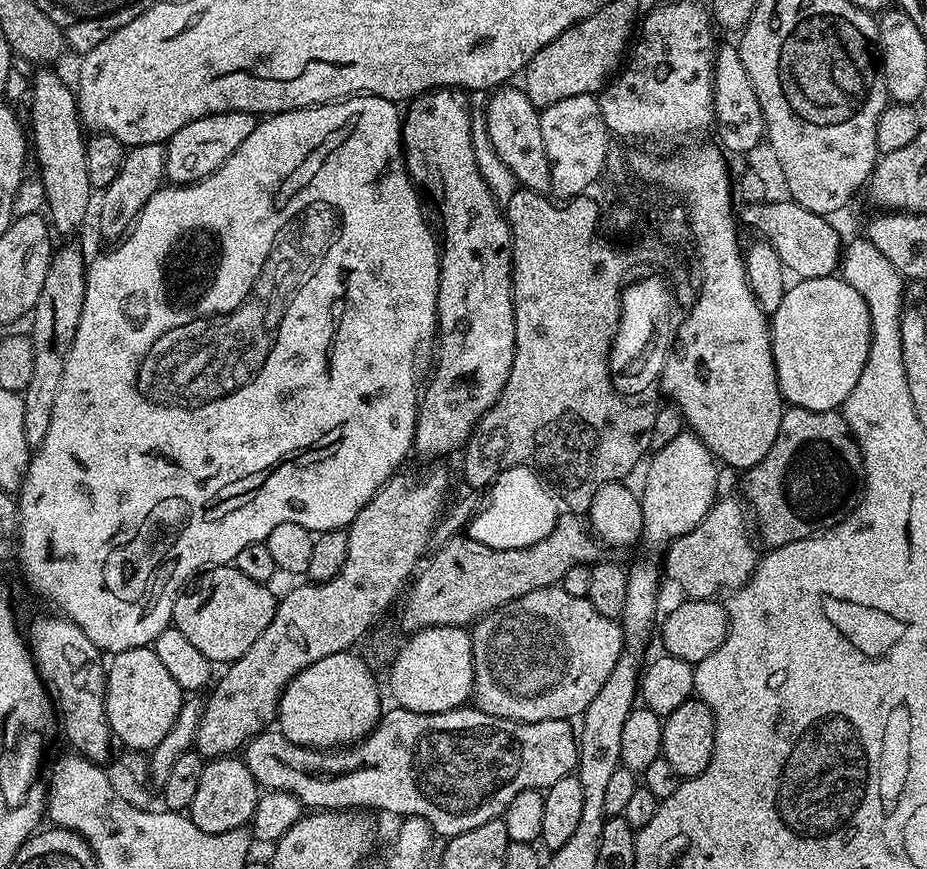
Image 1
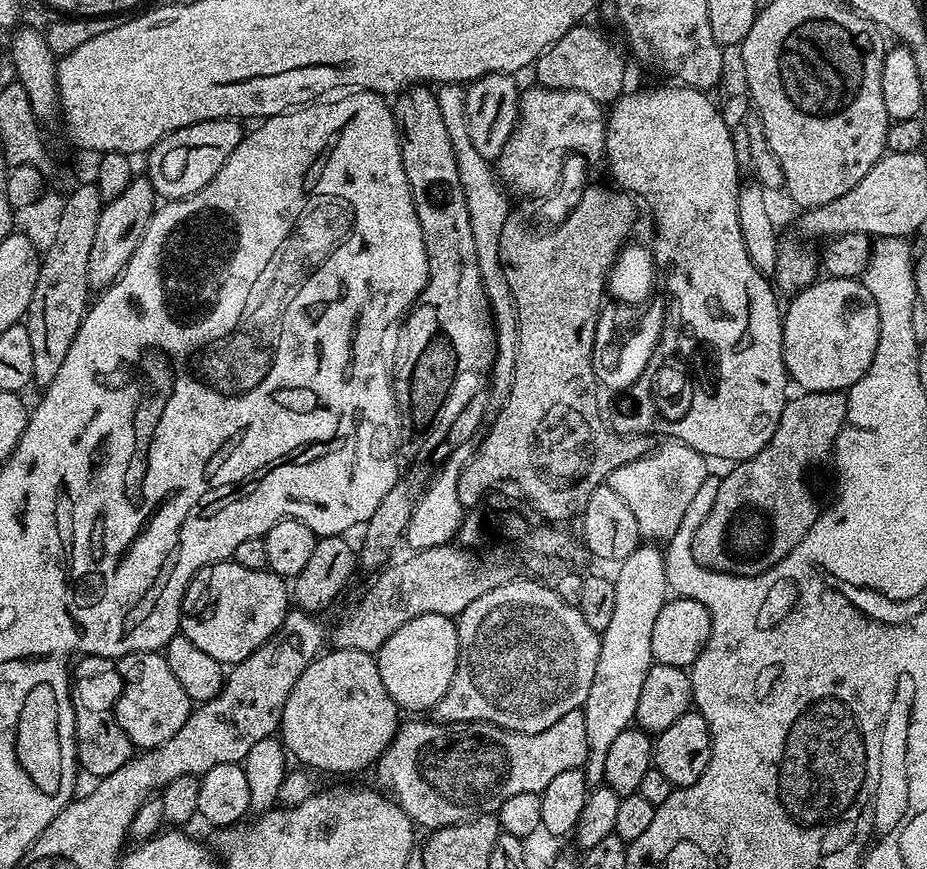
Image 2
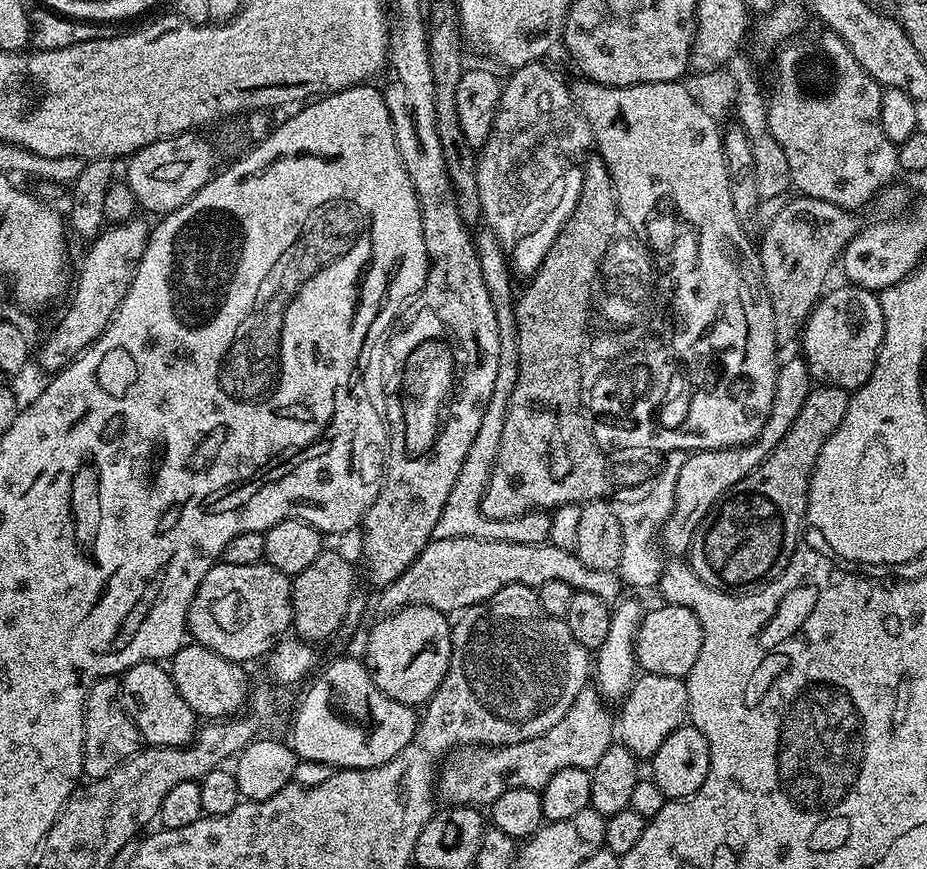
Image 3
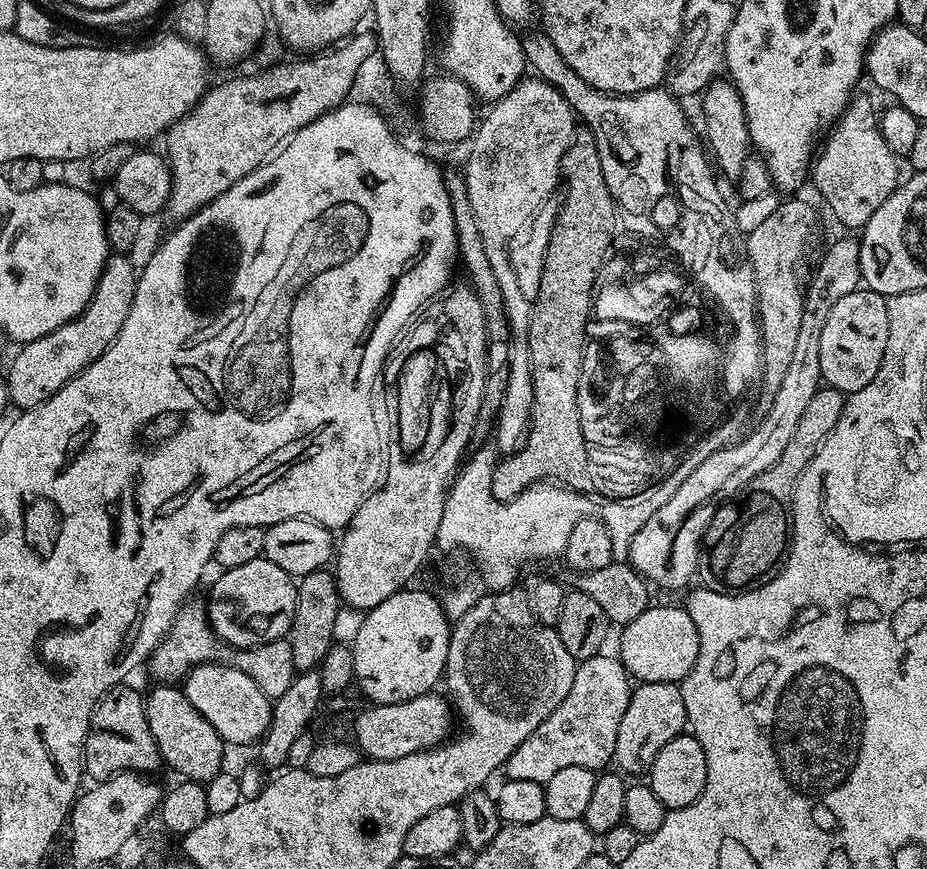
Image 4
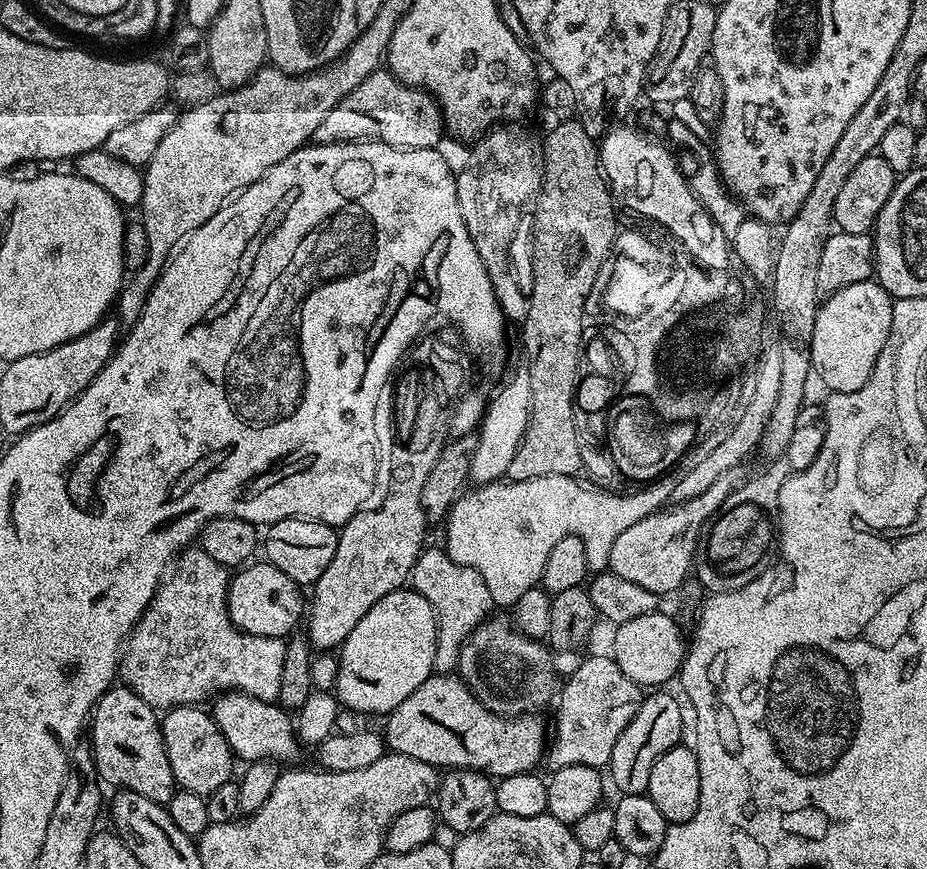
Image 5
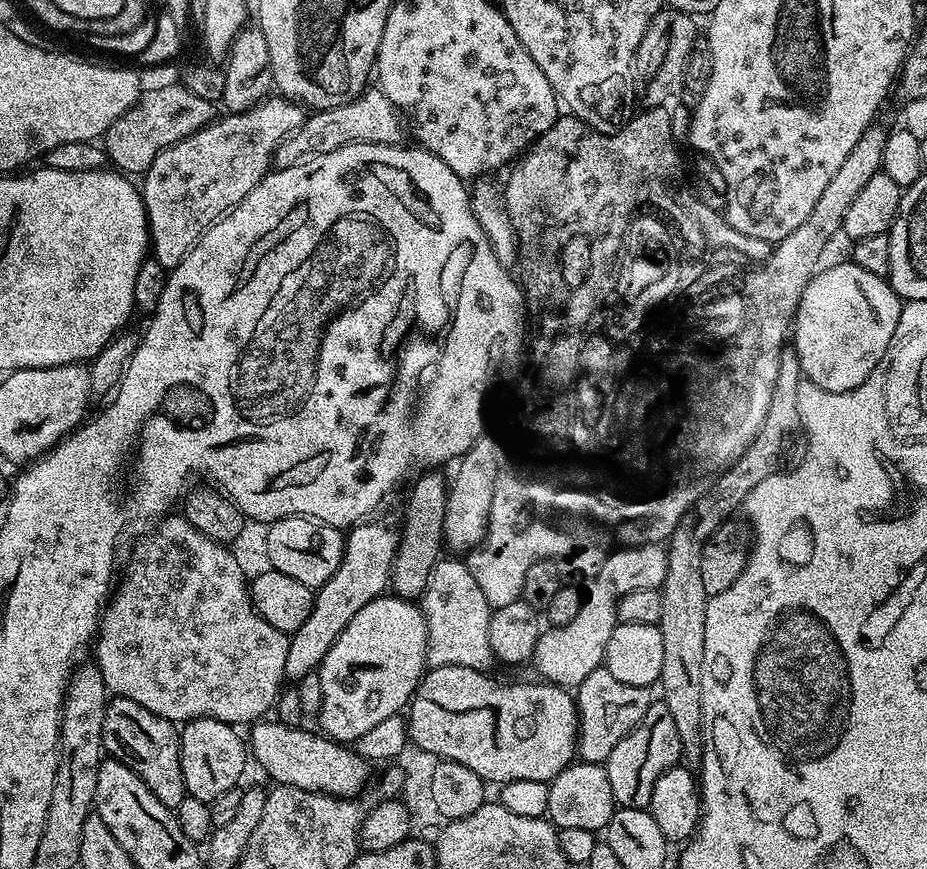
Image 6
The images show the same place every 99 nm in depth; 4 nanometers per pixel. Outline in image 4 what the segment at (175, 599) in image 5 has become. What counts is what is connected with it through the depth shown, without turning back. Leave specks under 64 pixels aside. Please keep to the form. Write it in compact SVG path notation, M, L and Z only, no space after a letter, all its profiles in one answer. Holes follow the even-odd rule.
M185 602L180 605L170 630L147 659L146 669L148 668L149 674L153 676L153 681L161 684L180 682L197 664L219 662L242 670L242 674L250 674L250 678L254 678L254 682L258 682L258 690L262 690L262 694L271 701L275 701L280 695L285 694L293 677L297 675L287 639L259 644L256 648L231 647L225 644L212 629L212 624L208 621L207 607L203 603L192 603Z

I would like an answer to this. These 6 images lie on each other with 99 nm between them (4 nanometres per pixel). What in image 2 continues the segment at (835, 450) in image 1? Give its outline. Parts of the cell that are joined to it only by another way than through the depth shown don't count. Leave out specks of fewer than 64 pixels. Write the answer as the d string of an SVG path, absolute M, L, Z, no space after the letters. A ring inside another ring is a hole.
M801 391L799 394L793 395L787 401L782 410L782 418L778 418L778 426L774 430L774 434L770 438L770 442L766 442L766 446L762 446L762 450L758 450L758 454L754 454L748 460L741 460L724 476L724 481L716 488L716 497L712 500L712 505L708 508L708 513L704 516L704 521L700 525L695 525L690 547L694 558L701 564L703 568L708 568L711 572L728 572L731 576L757 576L766 570L770 570L778 562L782 562L782 558L786 558L786 554L790 554L790 550L794 550L794 546L798 546L798 542L804 540L804 535L810 530L810 526L814 526L817 516L822 511L822 504L816 501L816 492L812 487L816 484L816 476L812 472L816 472L819 468L829 467L830 453L833 451L838 434L844 425L846 418L846 410L848 409L848 397L844 392L806 392Z

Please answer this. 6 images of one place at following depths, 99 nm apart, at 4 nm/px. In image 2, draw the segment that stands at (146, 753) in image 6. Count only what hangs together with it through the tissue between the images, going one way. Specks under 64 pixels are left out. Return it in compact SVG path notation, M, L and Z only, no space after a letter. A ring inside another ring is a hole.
M80 656L74 664L74 676L71 694L76 719L76 762L92 778L103 778L114 774L134 755L134 746L118 726L114 711L124 683L119 667L107 656Z

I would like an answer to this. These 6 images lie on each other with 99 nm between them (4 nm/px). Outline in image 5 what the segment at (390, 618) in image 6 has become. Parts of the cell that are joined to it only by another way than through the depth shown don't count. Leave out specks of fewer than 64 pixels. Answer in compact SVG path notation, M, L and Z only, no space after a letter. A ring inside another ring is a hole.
M401 590L374 602L338 649L340 665L334 687L337 701L345 709L353 708L368 716L383 717L392 712L433 676L436 634L435 610L422 594Z

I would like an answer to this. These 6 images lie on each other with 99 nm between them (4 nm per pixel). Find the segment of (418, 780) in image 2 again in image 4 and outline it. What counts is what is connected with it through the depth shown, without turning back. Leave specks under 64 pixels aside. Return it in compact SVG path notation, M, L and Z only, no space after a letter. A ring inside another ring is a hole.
M615 655L591 656L588 660L579 661L574 674L574 686L570 686L570 694L558 702L554 714L526 738L510 754L510 758L504 763L502 772L507 779L518 782L538 782L546 785L558 770L566 770L566 766L582 766L593 770L604 770L613 763L614 746L618 742L618 726L622 723L622 714L626 714L626 706L632 697L633 685L630 683L628 671L620 663Z

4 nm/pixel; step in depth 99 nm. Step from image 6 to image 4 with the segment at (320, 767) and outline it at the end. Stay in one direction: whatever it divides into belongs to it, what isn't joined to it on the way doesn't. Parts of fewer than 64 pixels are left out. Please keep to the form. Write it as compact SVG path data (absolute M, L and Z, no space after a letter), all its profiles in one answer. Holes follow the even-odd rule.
M213 662L197 664L188 671L182 681L186 698L190 698L190 706L218 730L225 745L251 744L255 745L267 734L268 723L271 721L273 701L258 690L258 682L250 678L250 674L242 674L229 664Z

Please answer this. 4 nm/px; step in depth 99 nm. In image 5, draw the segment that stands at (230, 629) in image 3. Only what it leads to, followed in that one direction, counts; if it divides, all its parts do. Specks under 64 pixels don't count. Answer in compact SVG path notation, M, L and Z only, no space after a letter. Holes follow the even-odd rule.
M267 562L241 567L228 582L228 613L242 631L255 636L287 637L306 612L306 600L300 597L301 585L295 584L278 566Z

